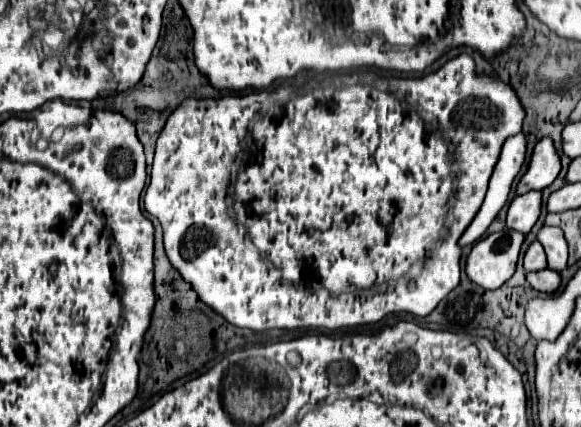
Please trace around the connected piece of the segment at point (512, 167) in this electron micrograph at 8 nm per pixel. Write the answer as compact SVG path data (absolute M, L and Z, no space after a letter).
M523 133L507 137L507 141L503 143L499 161L495 165L495 171L491 175L485 201L483 201L481 209L477 211L475 219L471 221L471 225L461 235L459 247L473 245L477 239L483 237L483 233L487 231L491 221L497 217L497 213L505 205L507 195L511 191L511 185L513 185L513 179L517 177L523 161L525 161L525 137L523 137Z

